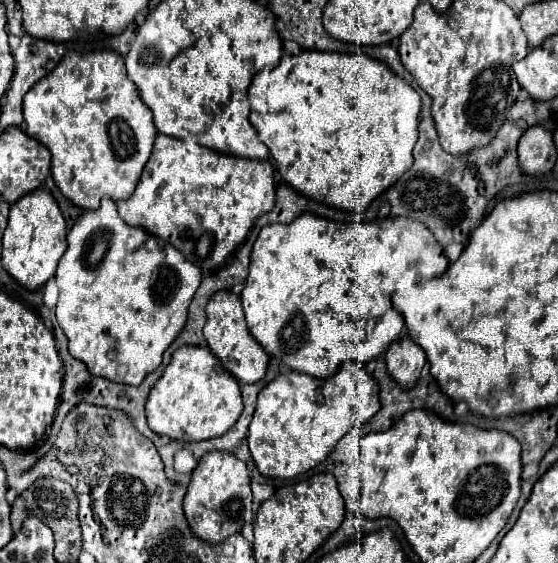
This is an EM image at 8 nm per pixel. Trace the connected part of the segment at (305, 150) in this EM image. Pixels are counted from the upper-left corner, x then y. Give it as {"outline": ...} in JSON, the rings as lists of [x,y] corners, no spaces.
{"outline":[[[301,51],[299,55],[283,55],[281,63],[275,69],[263,69],[253,77],[249,87],[249,105],[251,105],[251,125],[257,129],[261,141],[269,147],[281,177],[299,193],[315,201],[321,201],[329,207],[362,213],[375,197],[385,193],[413,165],[411,151],[417,143],[421,97],[407,81],[397,77],[383,61],[371,59],[367,55],[349,55],[349,53],[333,53],[333,51]]]}

